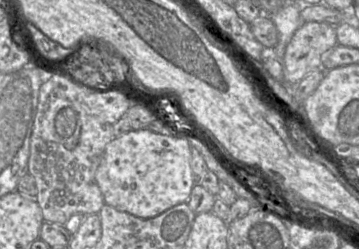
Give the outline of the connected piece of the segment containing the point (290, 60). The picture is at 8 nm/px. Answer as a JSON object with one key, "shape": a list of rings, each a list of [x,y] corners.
{"shape":[[[303,23],[286,46],[284,83],[292,86],[323,66],[323,55],[337,45],[336,28],[328,23]]]}

